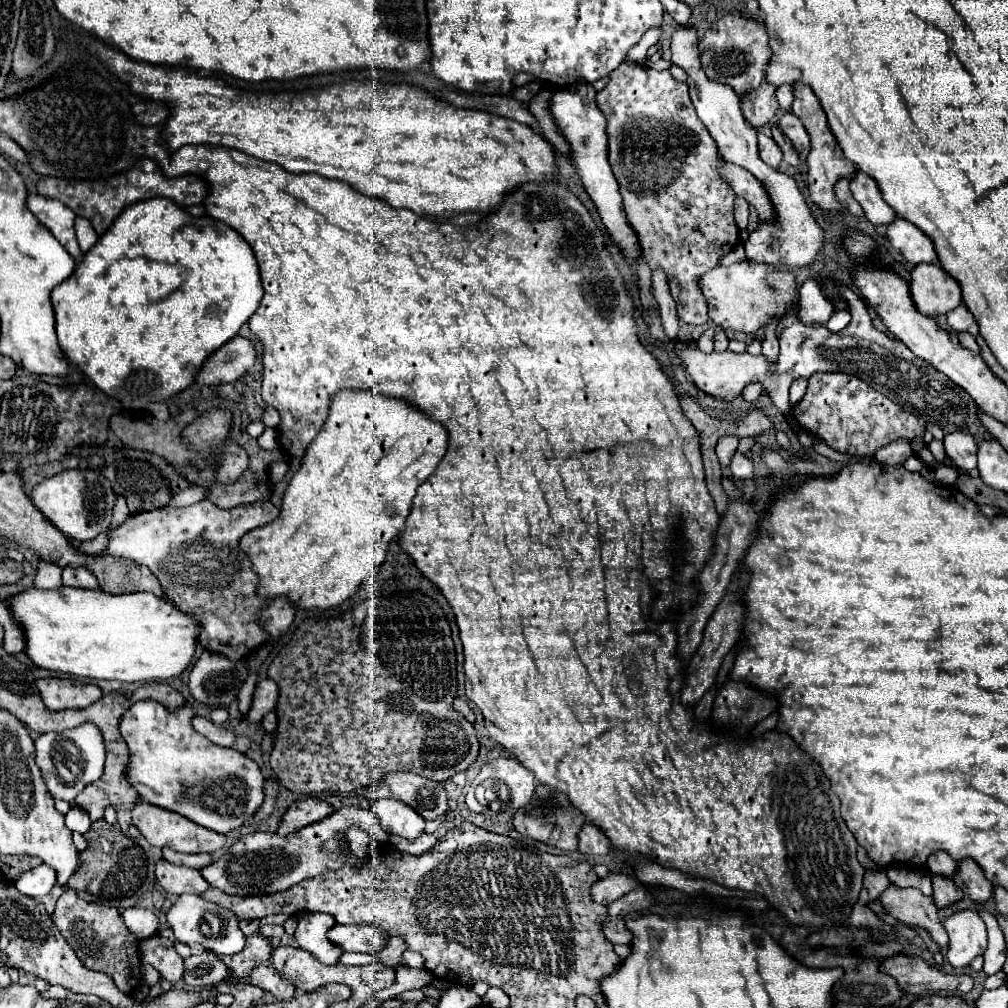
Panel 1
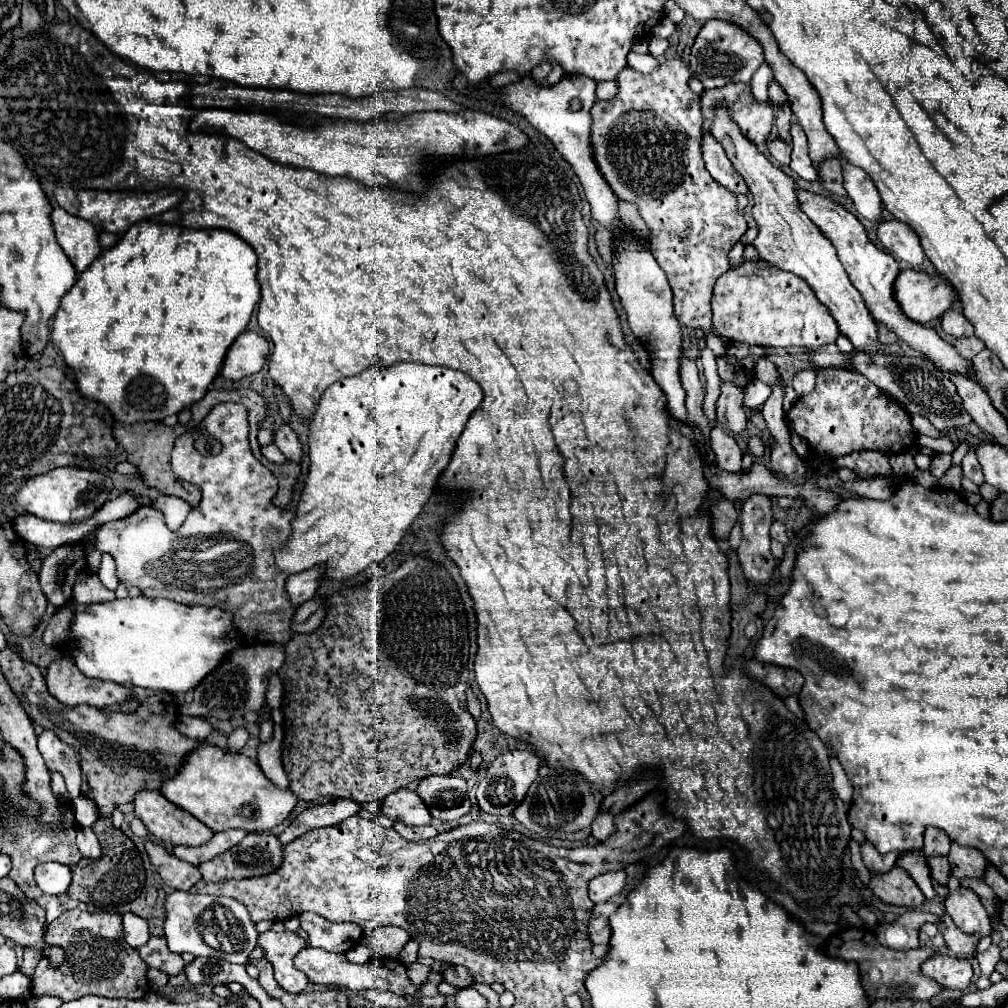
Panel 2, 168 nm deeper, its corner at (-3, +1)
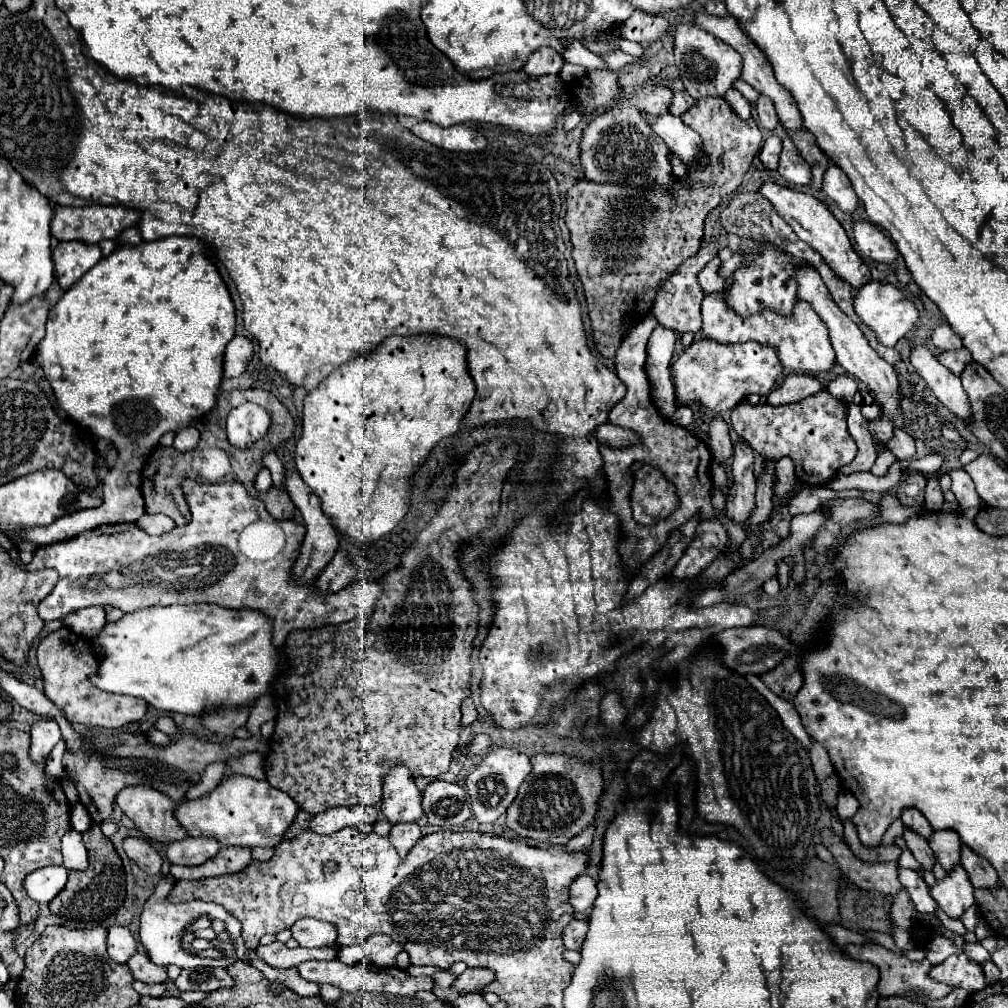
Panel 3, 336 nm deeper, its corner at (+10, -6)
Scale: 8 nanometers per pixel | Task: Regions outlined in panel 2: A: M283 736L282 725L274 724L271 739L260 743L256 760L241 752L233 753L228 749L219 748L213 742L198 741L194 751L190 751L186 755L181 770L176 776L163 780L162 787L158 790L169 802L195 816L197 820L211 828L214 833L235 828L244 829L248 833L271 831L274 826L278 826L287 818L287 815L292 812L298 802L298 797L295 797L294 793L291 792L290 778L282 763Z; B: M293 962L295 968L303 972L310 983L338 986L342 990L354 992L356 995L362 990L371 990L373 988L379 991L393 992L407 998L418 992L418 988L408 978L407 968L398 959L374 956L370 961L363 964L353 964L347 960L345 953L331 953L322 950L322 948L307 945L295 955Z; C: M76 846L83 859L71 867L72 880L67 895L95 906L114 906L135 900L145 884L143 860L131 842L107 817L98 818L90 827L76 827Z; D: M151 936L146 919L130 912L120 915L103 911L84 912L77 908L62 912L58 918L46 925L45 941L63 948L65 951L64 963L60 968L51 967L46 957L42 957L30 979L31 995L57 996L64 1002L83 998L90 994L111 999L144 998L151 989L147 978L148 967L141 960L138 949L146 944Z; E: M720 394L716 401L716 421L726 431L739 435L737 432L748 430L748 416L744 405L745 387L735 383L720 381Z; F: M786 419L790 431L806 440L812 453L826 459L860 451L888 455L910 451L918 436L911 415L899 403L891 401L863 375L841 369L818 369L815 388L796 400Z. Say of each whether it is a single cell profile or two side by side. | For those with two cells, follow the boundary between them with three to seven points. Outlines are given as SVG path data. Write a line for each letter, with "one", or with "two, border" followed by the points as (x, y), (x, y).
A: two, border (256, 759), (260, 769), (270, 781), (279, 788), (289, 789)
B: one
C: two, border (90, 826), (90, 829), (98, 839), (101, 852), (98, 857), (83, 858)
D: two, border (122, 915), (123, 939), (137, 949)
E: one
F: one

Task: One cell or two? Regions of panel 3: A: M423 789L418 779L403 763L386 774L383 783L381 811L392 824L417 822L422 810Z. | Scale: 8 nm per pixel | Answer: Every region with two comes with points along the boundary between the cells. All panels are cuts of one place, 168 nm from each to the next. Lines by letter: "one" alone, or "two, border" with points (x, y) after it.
A: one

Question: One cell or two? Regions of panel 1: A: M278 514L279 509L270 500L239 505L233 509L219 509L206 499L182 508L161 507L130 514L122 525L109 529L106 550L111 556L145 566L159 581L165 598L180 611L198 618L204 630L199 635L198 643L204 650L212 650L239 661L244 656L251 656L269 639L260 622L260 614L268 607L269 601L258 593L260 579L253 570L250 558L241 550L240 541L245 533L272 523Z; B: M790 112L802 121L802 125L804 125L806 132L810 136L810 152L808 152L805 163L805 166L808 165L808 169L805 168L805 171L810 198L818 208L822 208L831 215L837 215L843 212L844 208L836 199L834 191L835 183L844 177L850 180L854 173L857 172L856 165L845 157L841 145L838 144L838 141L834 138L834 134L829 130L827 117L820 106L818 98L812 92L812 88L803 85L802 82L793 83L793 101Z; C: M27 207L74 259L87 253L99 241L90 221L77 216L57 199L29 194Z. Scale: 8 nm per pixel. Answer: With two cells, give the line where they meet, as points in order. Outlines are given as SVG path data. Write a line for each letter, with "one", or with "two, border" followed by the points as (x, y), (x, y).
A: one
B: one
C: two, border (76, 215), (74, 217), (74, 231), (79, 248), (83, 253)

